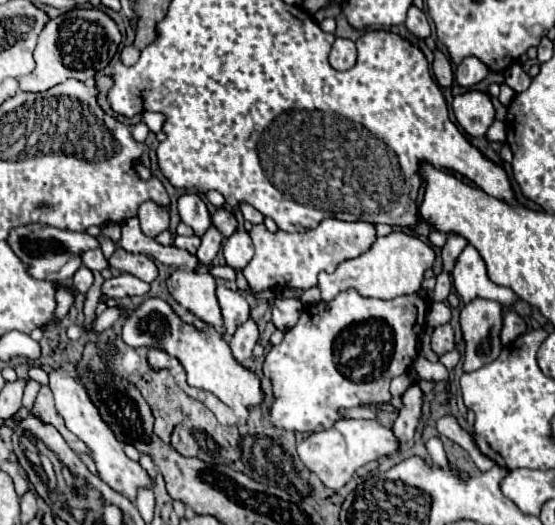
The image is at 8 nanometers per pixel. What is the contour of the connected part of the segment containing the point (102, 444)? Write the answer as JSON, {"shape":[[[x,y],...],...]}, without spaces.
{"shape":[[[62,369],[52,371],[50,373],[50,389],[52,389],[54,401],[56,401],[56,409],[62,415],[66,427],[80,441],[84,441],[86,447],[90,449],[100,479],[106,481],[118,493],[122,493],[122,495],[126,495],[128,499],[134,501],[136,499],[136,491],[140,487],[148,487],[150,485],[150,477],[140,467],[140,463],[136,463],[136,461],[126,457],[122,443],[118,443],[118,439],[114,439],[110,427],[106,427],[106,423],[102,423],[102,419],[98,419],[98,411],[94,411],[94,405],[90,403],[90,399],[86,399],[86,391],[82,391],[82,385],[78,383],[78,379],[68,377]]]}

